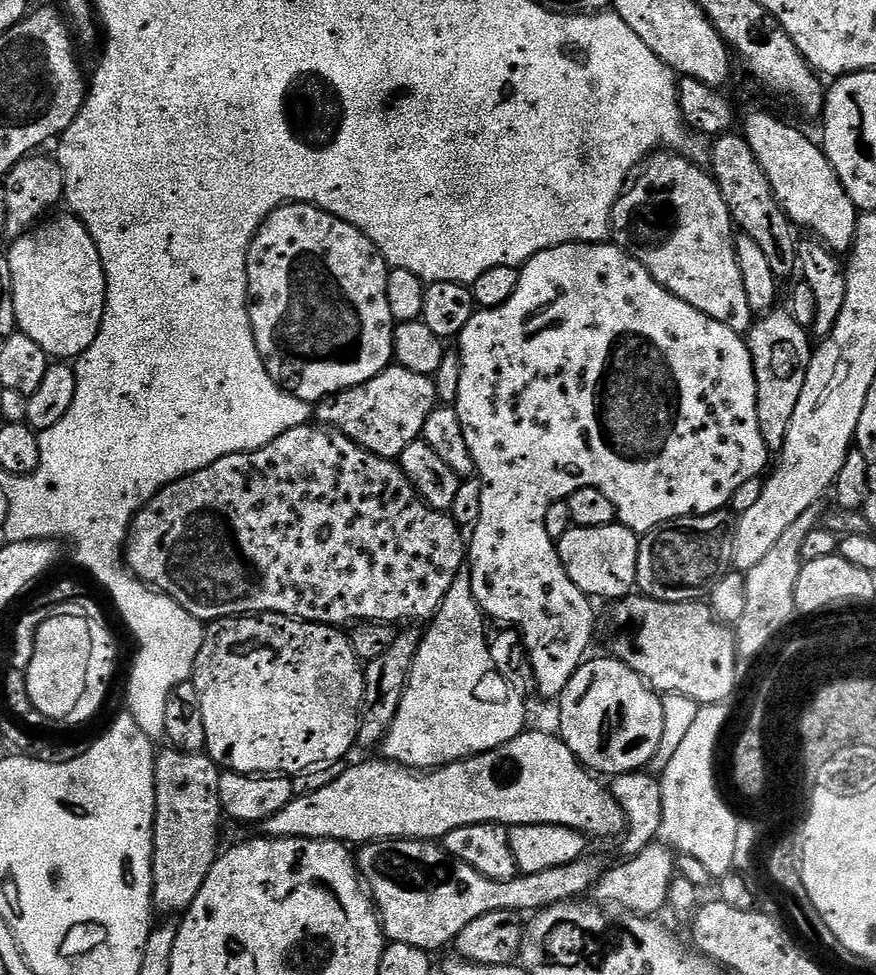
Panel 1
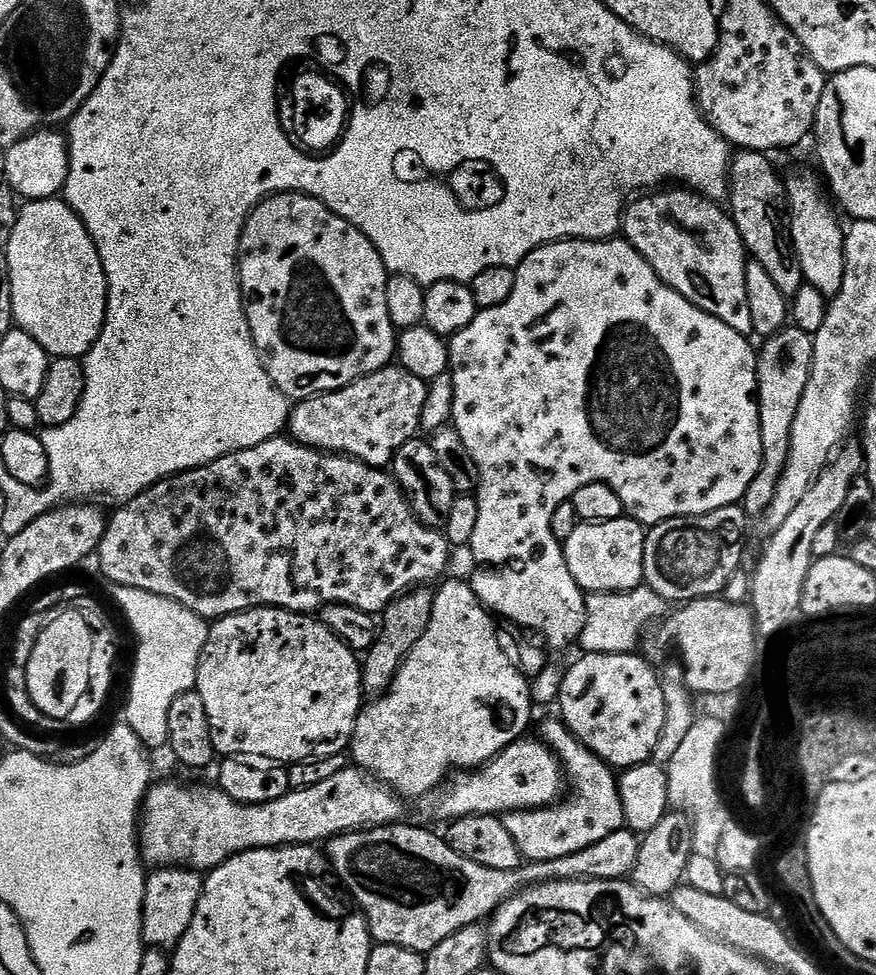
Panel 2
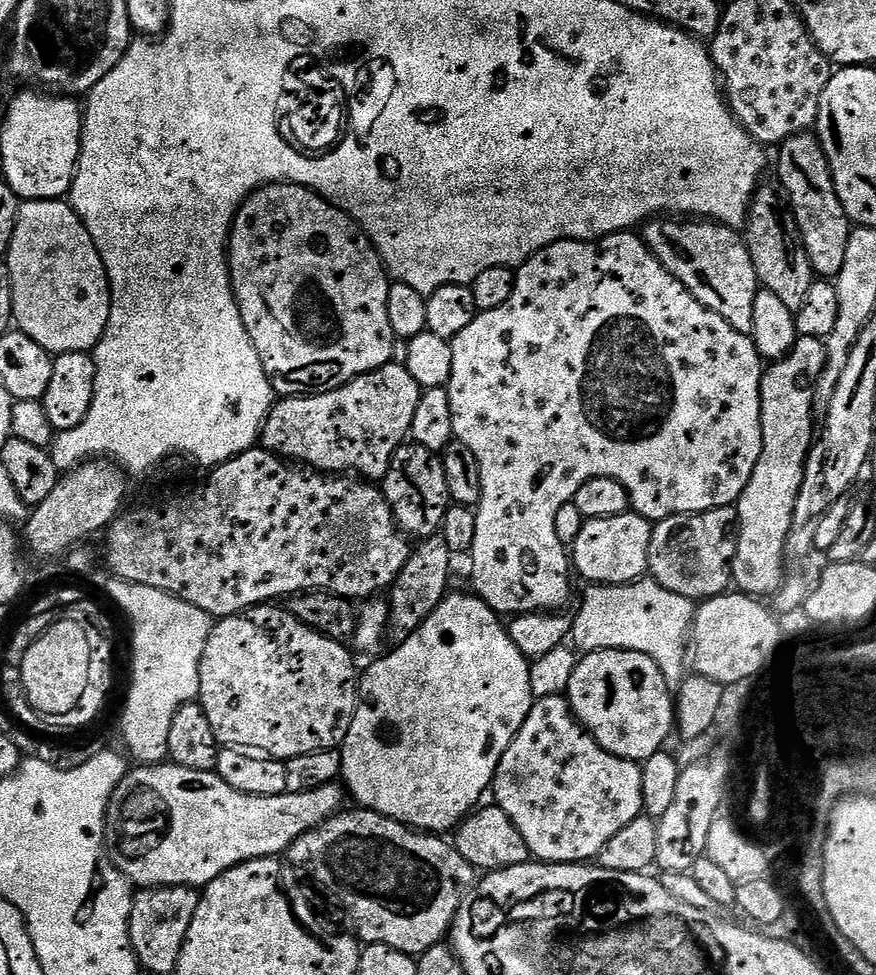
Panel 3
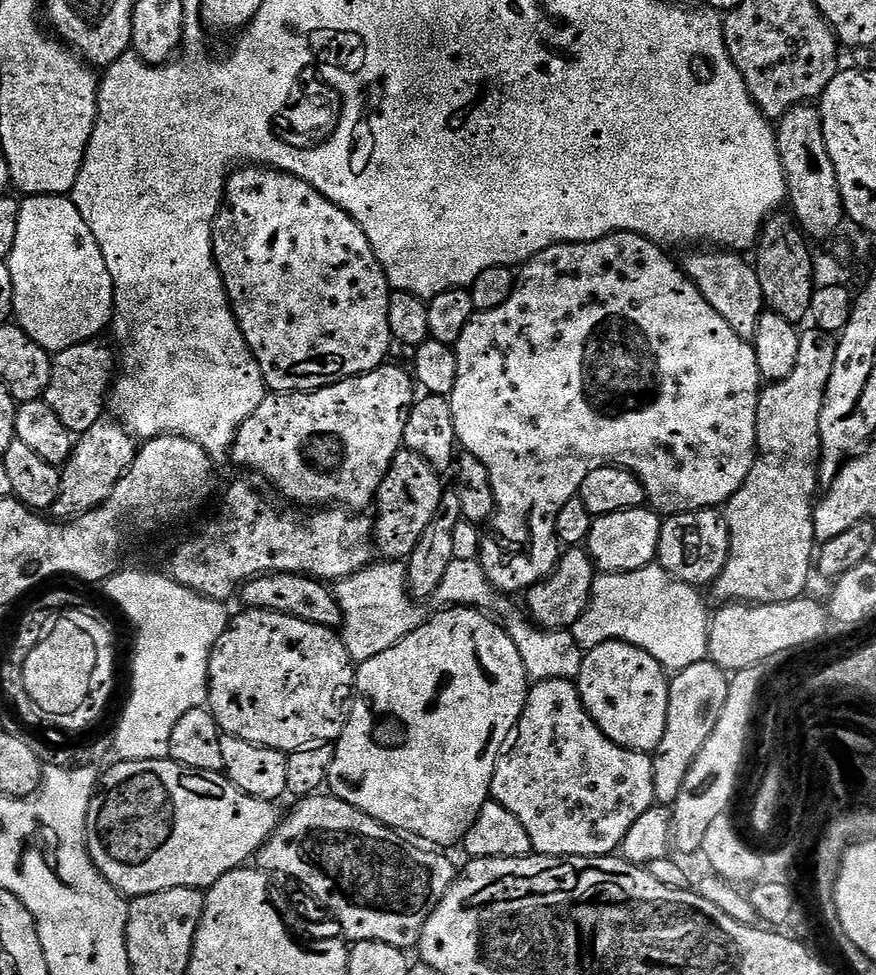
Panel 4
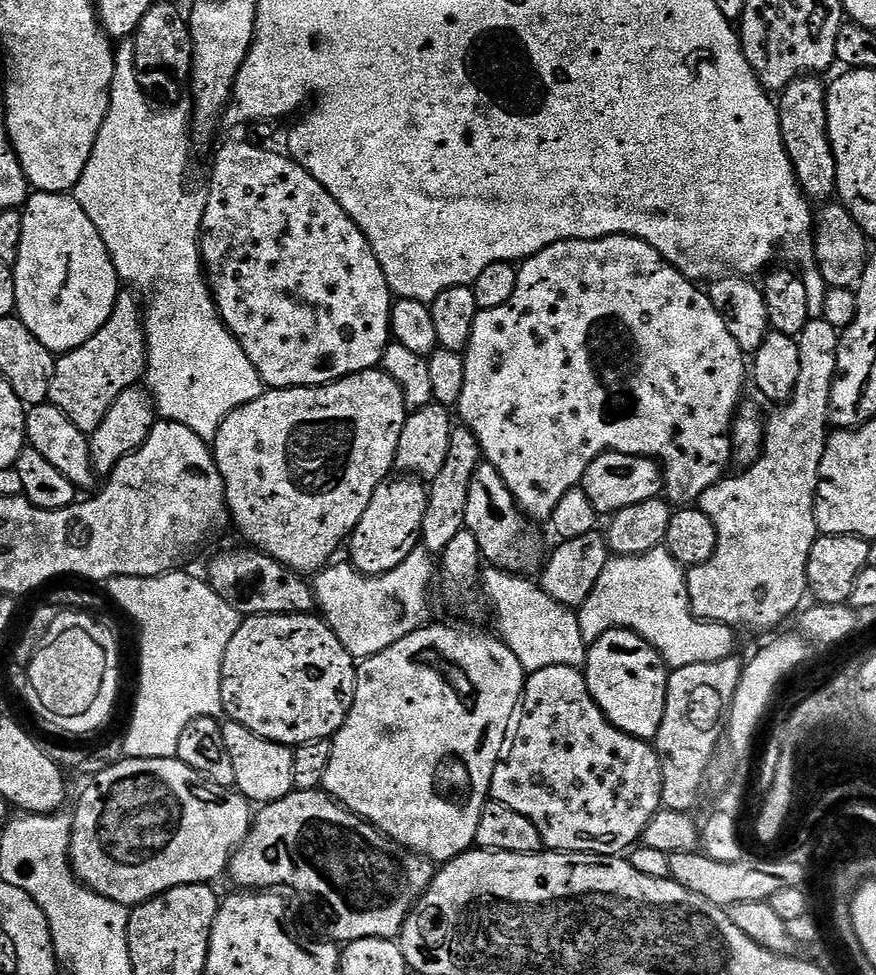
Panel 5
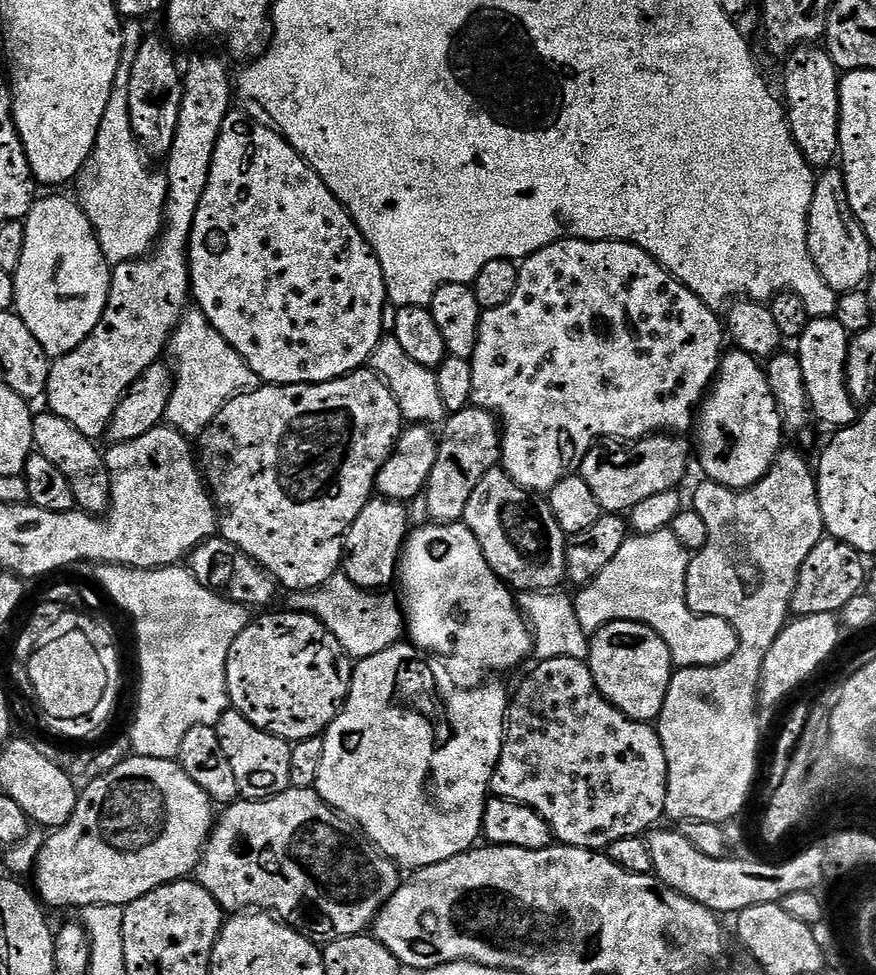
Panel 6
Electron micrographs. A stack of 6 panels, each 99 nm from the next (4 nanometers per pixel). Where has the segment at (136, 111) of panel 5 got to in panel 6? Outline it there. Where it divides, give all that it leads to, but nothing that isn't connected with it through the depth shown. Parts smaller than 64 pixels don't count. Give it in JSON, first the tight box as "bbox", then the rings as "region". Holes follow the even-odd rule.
{"bbox":[78,30,257,438],"region":[[[132,30],[124,33],[122,58],[116,83],[112,86],[110,102],[106,102],[106,114],[102,114],[102,126],[98,126],[98,138],[92,157],[78,177],[78,203],[88,215],[92,229],[96,231],[102,254],[113,266],[148,255],[166,224],[164,207],[168,183],[163,171],[152,172],[151,166],[147,164],[146,153],[132,132],[128,109],[128,79],[141,39],[141,33]],[[199,310],[184,313],[184,319],[172,332],[170,356],[171,352],[176,359],[176,385],[166,420],[171,427],[189,438],[199,437],[233,396],[239,396],[242,390],[257,387],[254,370],[250,370],[247,362],[234,351],[230,342],[226,342],[226,338],[222,338],[222,334],[218,334],[218,330],[214,330],[214,326],[210,326],[206,314]]]}

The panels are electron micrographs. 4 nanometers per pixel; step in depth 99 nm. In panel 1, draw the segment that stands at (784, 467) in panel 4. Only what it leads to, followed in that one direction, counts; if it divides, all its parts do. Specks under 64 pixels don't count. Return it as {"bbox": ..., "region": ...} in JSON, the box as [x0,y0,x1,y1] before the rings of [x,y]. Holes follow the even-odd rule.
{"bbox":[746,310,814,454],"region":[[[773,310],[767,316],[759,317],[746,334],[758,386],[758,426],[772,454],[779,454],[784,449],[790,417],[794,415],[794,406],[798,406],[802,386],[806,386],[806,370],[814,351],[808,336],[809,329],[798,326],[786,310]]]}

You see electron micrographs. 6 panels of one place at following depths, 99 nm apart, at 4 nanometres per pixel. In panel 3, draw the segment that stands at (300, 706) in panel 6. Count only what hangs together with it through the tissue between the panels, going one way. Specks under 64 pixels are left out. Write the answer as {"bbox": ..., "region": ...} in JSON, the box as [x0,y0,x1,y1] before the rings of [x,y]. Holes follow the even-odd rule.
{"bbox":[198,606,358,761],"region":[[[253,606],[236,616],[226,616],[217,619],[212,626],[212,633],[206,642],[206,650],[202,650],[200,663],[200,695],[198,703],[204,708],[206,718],[210,718],[210,730],[214,730],[216,743],[230,748],[255,750],[273,760],[289,761],[302,754],[314,754],[327,748],[339,749],[344,743],[346,734],[350,730],[350,722],[356,713],[358,699],[358,668],[352,661],[353,653],[347,652],[345,645],[339,640],[332,640],[321,632],[316,632],[306,626],[297,616],[280,606]]]}

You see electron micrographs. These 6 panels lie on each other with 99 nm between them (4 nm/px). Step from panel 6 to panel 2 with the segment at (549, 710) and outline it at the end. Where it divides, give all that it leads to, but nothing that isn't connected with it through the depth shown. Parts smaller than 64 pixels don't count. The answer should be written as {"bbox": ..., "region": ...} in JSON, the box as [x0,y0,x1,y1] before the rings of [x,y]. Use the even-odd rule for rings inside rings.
{"bbox":[502,719,625,862],"region":[[[555,719],[546,721],[541,726],[538,736],[555,752],[556,759],[560,761],[560,766],[564,769],[566,784],[570,791],[559,802],[547,808],[527,808],[521,812],[506,812],[502,816],[506,830],[510,830],[510,838],[514,838],[514,846],[518,846],[521,857],[528,862],[566,858],[568,854],[578,854],[578,850],[586,850],[586,846],[594,846],[594,842],[602,842],[602,838],[607,838],[609,834],[614,834],[620,828],[625,827],[622,798],[620,797],[620,781],[617,773],[606,761],[598,758],[598,754],[594,754],[587,748],[564,725],[563,719]]]}

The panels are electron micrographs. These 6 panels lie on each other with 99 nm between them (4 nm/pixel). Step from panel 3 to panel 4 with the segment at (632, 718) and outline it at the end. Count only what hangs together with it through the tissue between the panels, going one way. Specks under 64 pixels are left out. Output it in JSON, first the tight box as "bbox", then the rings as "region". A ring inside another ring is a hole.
{"bbox":[578,640,669,754],"region":[[[611,640],[597,648],[587,649],[587,651],[584,652],[584,661],[580,663],[578,687],[580,689],[580,697],[586,706],[586,710],[590,714],[590,718],[594,718],[594,722],[602,730],[602,734],[606,734],[606,738],[610,738],[618,746],[629,748],[635,752],[647,752],[649,754],[655,752],[658,742],[662,742],[662,734],[666,734],[666,714],[668,713],[668,693],[666,689],[669,683],[669,673],[654,658],[650,658],[650,654],[646,650],[642,650],[638,646],[627,644],[621,640]]]}

